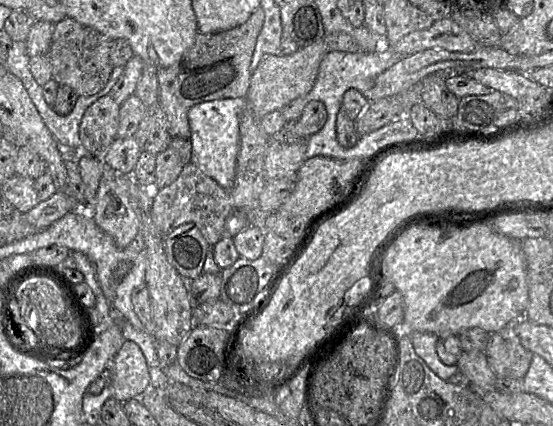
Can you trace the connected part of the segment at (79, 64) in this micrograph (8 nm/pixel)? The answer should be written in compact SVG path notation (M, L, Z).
M70 17L56 23L47 53L52 64L52 79L59 85L71 87L79 97L97 94L106 86L113 69L112 41L96 29Z

